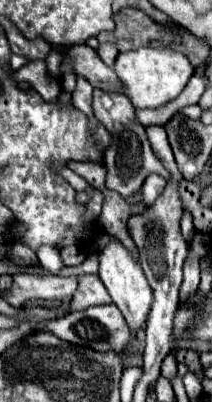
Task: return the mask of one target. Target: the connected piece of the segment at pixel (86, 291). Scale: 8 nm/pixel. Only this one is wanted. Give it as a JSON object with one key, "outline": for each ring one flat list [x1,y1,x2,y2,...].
{"outline":[[80,275,80,285,70,301,70,311,86,309,86,305,108,305,110,295,106,293,106,287,102,285,98,275]]}

